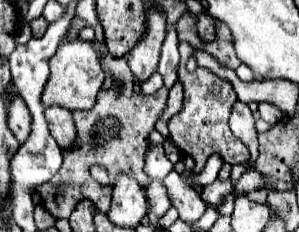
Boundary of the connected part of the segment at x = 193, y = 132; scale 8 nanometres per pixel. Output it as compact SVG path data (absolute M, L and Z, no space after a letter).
M180 66L178 70L178 80L184 86L184 108L170 120L170 140L176 144L176 148L196 160L194 172L198 174L210 154L220 154L224 162L228 164L244 164L250 158L248 148L244 146L242 140L238 140L230 126L228 126L228 116L230 108L236 102L236 92L228 80L218 78L212 74L208 68L196 68L196 72L184 70Z

